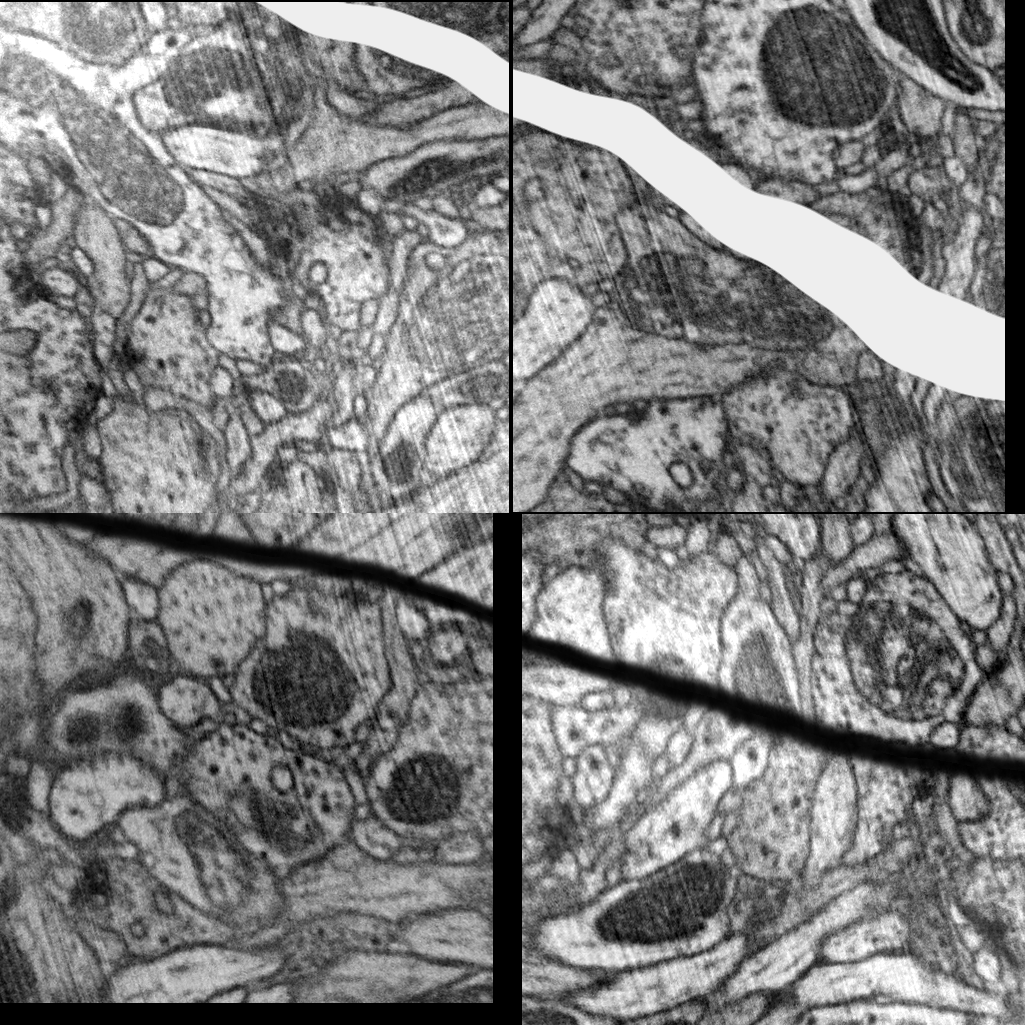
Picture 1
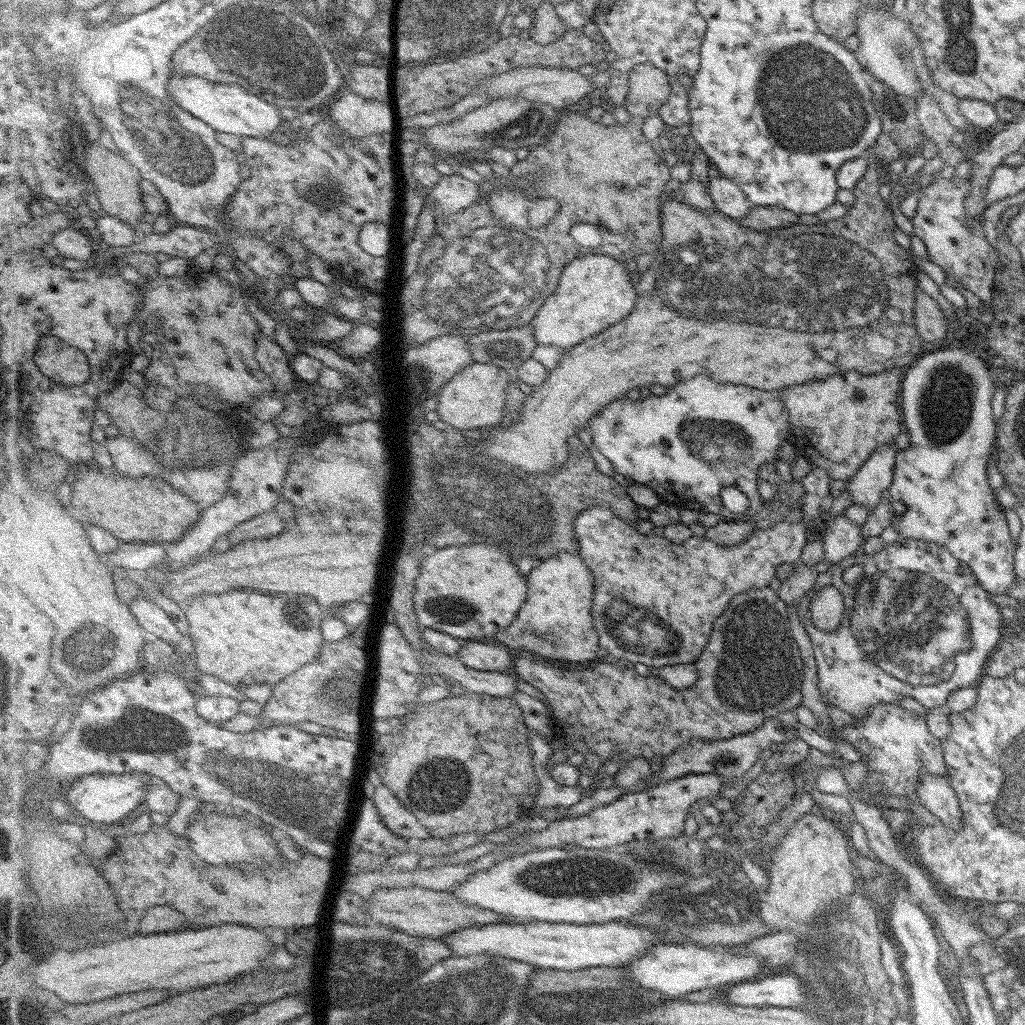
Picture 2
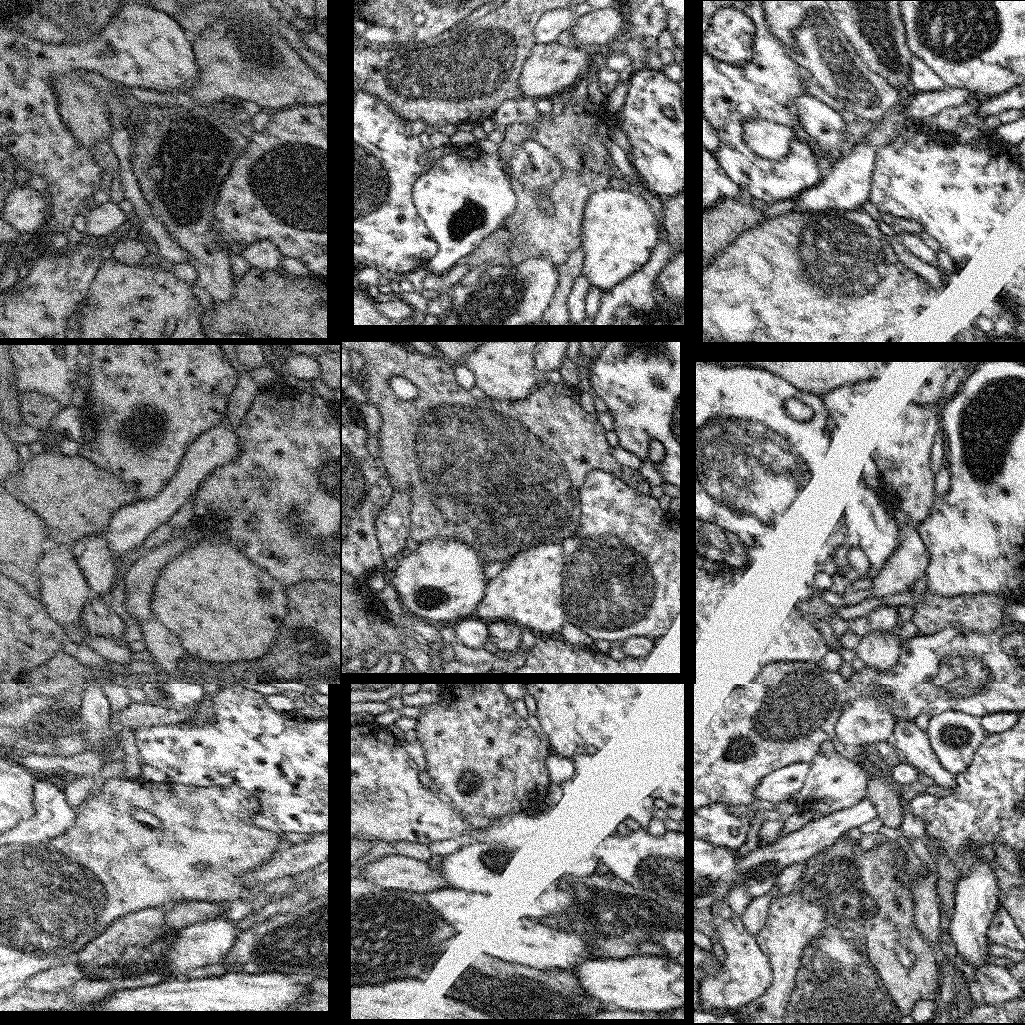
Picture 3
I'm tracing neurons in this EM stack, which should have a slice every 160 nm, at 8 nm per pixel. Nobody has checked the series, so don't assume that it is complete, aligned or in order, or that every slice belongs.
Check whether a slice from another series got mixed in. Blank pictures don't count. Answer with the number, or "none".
none

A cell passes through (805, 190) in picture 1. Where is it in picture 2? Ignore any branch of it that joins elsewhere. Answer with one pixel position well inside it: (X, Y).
(761, 218)

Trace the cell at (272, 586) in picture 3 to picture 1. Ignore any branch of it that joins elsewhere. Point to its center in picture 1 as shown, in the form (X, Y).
(207, 618)

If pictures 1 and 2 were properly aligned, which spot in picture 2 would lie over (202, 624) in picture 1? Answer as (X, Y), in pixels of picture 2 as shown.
(237, 650)

